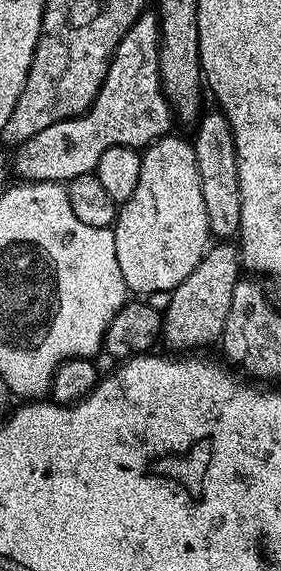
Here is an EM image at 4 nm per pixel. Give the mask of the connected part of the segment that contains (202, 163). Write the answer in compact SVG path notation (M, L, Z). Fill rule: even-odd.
M215 109L199 116L196 127L196 164L202 185L202 201L206 204L209 232L217 240L228 241L240 230L242 221L242 189L238 181L238 157L234 149L234 133L223 110ZM217 235L217 236L216 236Z

